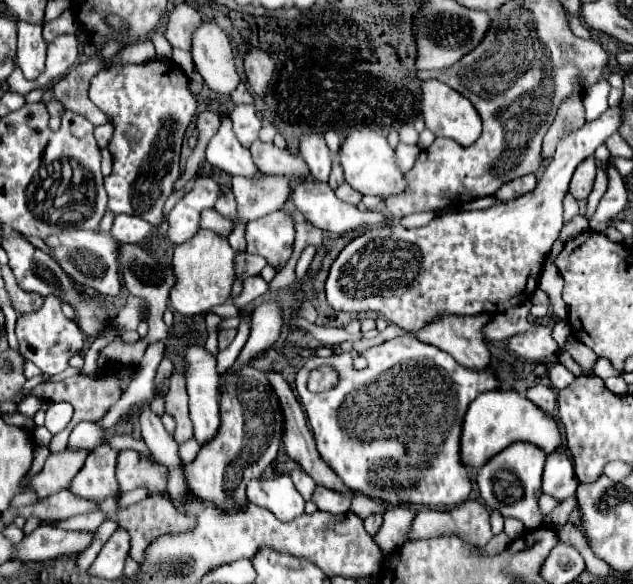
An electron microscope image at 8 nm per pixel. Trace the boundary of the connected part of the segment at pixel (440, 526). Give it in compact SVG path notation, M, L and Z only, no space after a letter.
M466 501L466 505L460 505L458 509L448 513L418 511L416 517L412 519L406 541L456 535L466 543L484 547L492 537L488 519L490 519L488 509L478 501Z

